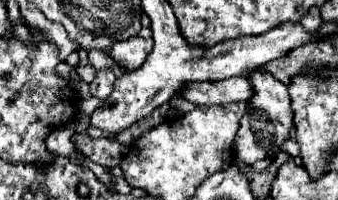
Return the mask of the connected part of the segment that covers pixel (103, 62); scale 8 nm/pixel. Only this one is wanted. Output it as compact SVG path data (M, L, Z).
M92 49L92 51L88 51L88 59L90 59L90 63L92 63L96 69L112 69L112 71L116 73L116 77L122 77L122 75L126 73L112 57L108 57L104 51Z

